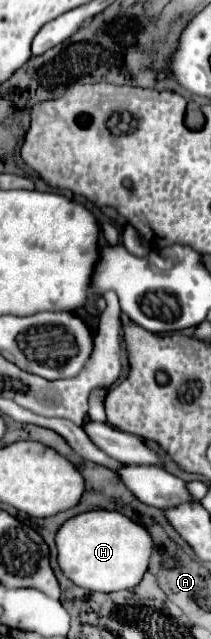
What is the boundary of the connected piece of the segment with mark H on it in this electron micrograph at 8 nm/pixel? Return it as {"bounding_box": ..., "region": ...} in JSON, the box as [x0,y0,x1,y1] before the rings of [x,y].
{"bounding_box":[57,510,153,592],"region":[[[91,510],[67,520],[57,532],[59,566],[77,586],[97,592],[133,590],[149,568],[153,538],[145,526],[111,510]]]}

